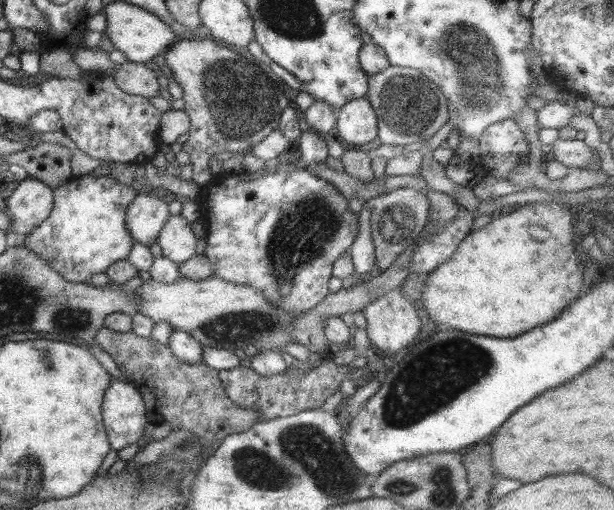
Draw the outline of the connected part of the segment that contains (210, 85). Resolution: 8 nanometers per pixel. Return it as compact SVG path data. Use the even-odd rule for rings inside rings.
M181 37L165 50L166 68L171 70L175 84L181 88L185 108L183 113L189 119L187 139L182 150L187 152L192 164L191 180L200 188L206 186L214 177L210 174L208 160L211 155L219 157L242 152L261 142L272 130L277 129L279 117L289 100L283 96L283 90L269 80L259 68L247 64L245 58L235 54L235 49L211 39Z

